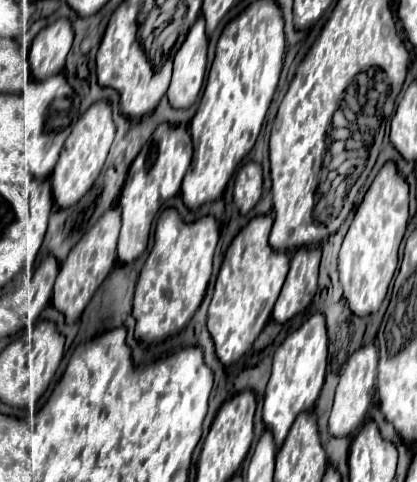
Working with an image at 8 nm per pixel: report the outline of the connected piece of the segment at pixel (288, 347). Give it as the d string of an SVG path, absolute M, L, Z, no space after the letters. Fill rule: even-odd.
M313 314L299 330L295 330L293 334L289 334L285 338L285 342L277 348L277 352L273 356L273 372L271 372L271 378L267 384L267 392L265 392L263 422L273 432L277 448L283 446L297 414L309 412L315 408L315 400L325 382L327 346L329 346L329 340L327 340L325 316Z

